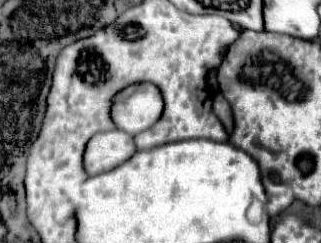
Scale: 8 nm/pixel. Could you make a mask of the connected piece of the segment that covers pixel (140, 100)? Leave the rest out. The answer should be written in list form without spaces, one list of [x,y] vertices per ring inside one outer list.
[[[142,82],[124,88],[112,106],[114,124],[128,132],[140,134],[158,122],[164,110],[164,100],[160,90],[154,84]]]

